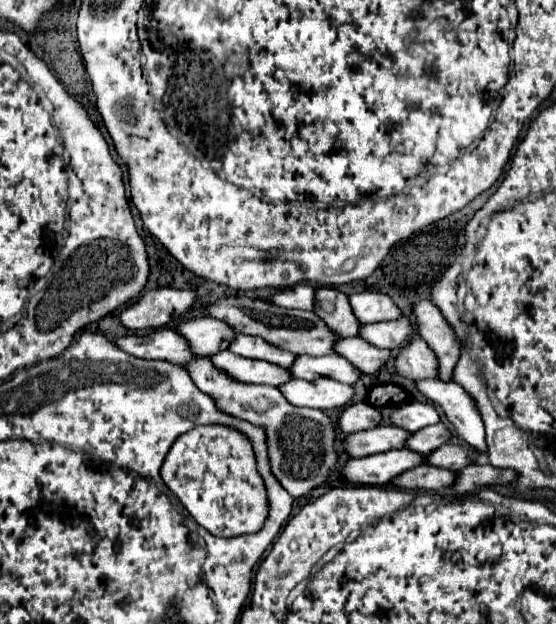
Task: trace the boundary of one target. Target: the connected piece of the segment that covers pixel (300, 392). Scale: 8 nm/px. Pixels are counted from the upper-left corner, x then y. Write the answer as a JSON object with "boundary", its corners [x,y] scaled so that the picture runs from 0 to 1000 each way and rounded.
{"boundary":[[[523,607],[520,614],[502,620],[513,639],[538,652],[563,652],[577,659],[617,655],[635,646],[638,623],[621,614],[606,614],[599,607],[567,607],[567,611],[541,611]]]}

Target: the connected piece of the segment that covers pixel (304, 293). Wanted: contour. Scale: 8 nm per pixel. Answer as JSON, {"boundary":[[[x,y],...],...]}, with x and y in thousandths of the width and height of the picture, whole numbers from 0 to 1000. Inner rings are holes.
{"boundary":[[[531,457],[520,463],[509,463],[495,470],[484,482],[491,489],[513,492],[513,495],[541,495],[541,498],[563,498],[563,479],[567,479],[567,460],[563,457]]]}

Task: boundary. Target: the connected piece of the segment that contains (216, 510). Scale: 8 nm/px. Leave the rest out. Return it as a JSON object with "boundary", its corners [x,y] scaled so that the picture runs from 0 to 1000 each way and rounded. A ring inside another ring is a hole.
{"boundary":[[[369,681],[326,697],[297,732],[290,764],[347,832],[379,857],[426,861],[462,854],[484,825],[480,784],[462,755],[455,713],[415,684]]]}

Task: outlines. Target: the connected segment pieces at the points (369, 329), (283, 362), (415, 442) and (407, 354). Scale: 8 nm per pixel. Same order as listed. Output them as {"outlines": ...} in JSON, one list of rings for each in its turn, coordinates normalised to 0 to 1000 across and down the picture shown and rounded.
{"outlines":[[[[721,508],[714,514],[692,518],[660,518],[649,524],[649,540],[678,556],[714,563],[736,550],[743,537],[743,518],[736,508]]],[[[426,537],[412,563],[448,575],[473,575],[505,588],[520,588],[520,582],[534,575],[534,569],[520,569],[520,563],[498,563],[498,556],[484,556],[484,550],[469,550],[469,543],[462,543],[459,537]]],[[[786,678],[786,681],[764,684],[764,688],[750,691],[750,694],[743,694],[743,697],[732,704],[732,716],[736,716],[739,723],[772,729],[772,723],[782,723],[782,716],[793,716],[793,713],[808,710],[811,700],[815,700],[815,694],[811,694],[797,678]]],[[[757,540],[739,543],[739,550],[710,575],[710,588],[718,601],[743,611],[786,607],[786,572]]]]}

